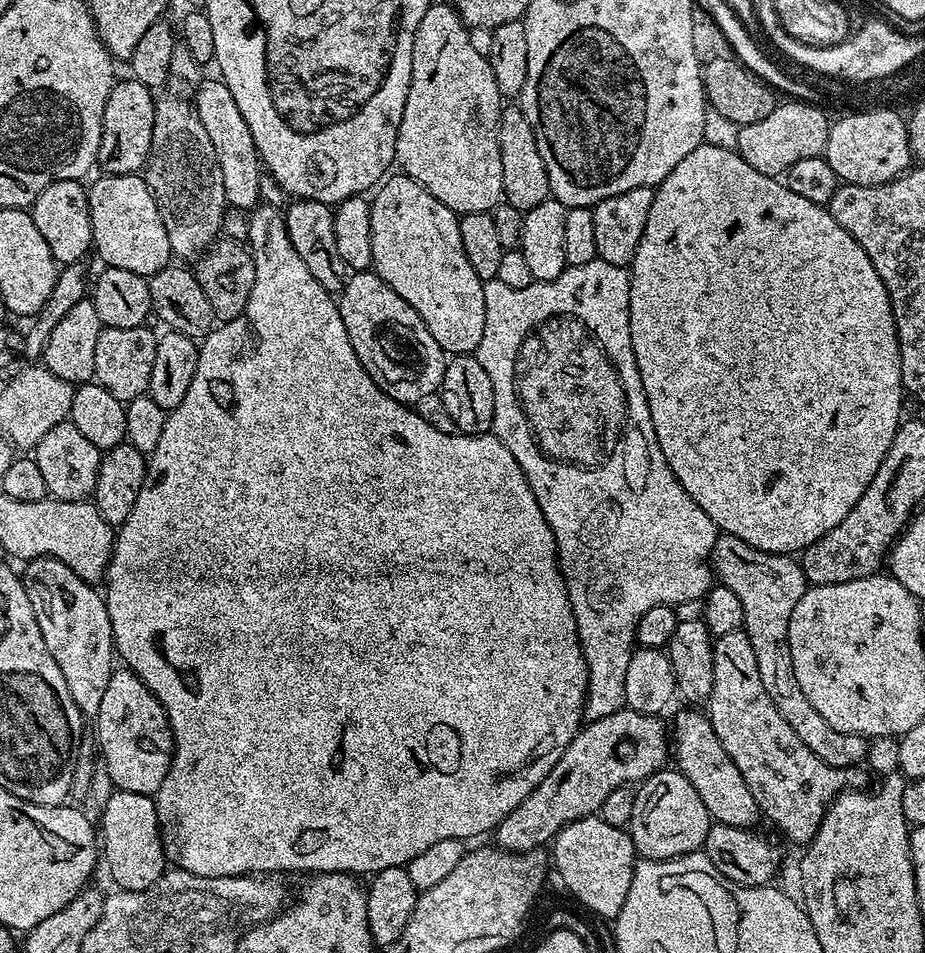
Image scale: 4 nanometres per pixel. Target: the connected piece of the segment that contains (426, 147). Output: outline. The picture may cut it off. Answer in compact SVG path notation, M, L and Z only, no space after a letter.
M434 2L428 7L414 34L410 94L406 94L406 110L402 110L402 122L396 128L395 163L398 168L400 164L399 171L430 190L442 206L457 214L492 212L504 200L498 142L502 97L487 55L476 49L471 35L464 19L446 2Z

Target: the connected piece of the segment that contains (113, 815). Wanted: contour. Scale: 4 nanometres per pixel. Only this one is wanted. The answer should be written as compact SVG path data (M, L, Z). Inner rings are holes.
M113 791L113 796L104 804L104 813L98 820L98 832L102 837L102 860L108 863L108 872L117 889L125 892L134 890L146 890L158 882L158 878L166 871L166 857L160 827L158 826L158 814L156 813L155 799L146 794L134 794L133 792Z

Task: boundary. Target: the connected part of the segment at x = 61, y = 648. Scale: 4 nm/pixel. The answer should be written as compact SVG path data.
M52 556L29 560L23 568L26 598L30 598L38 630L42 630L42 642L46 642L46 650L50 650L54 662L58 662L58 670L62 670L62 678L66 678L66 690L70 690L74 706L78 706L81 716L95 718L114 671L114 641L108 605L93 585L78 578L70 566Z

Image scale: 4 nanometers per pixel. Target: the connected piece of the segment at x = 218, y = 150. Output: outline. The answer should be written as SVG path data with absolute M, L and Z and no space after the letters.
M219 78L201 79L196 95L198 106L198 119L202 121L202 127L206 129L210 142L214 145L214 158L218 158L218 170L222 170L222 186L228 199L228 204L233 208L251 210L261 203L260 196L260 172L262 176L262 165L260 155L254 146L254 137L250 134L250 126L246 126L246 118L242 118L242 110L238 110L238 102L230 94L230 86L226 86Z

